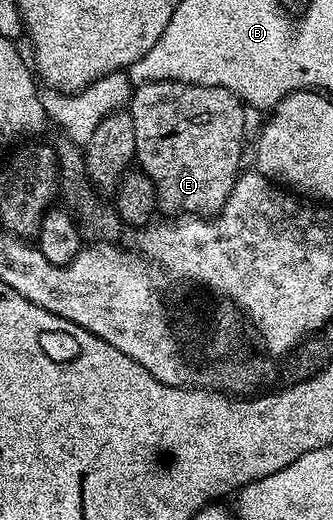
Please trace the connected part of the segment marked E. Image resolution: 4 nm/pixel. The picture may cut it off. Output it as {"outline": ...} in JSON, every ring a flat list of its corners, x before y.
{"outline":[[151,81,135,86,130,112,134,119,135,164,156,185,159,208,165,209,168,215,195,215,205,219,219,213,242,172,244,102,222,87,191,85,181,81]]}

